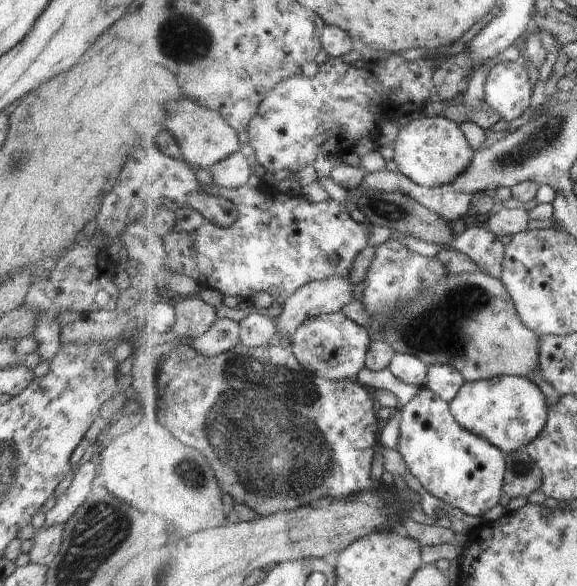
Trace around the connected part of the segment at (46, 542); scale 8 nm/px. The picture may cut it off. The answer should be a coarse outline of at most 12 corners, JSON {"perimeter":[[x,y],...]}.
{"perimeter":[[63,526],[36,530],[30,562],[47,568],[60,551]]}

